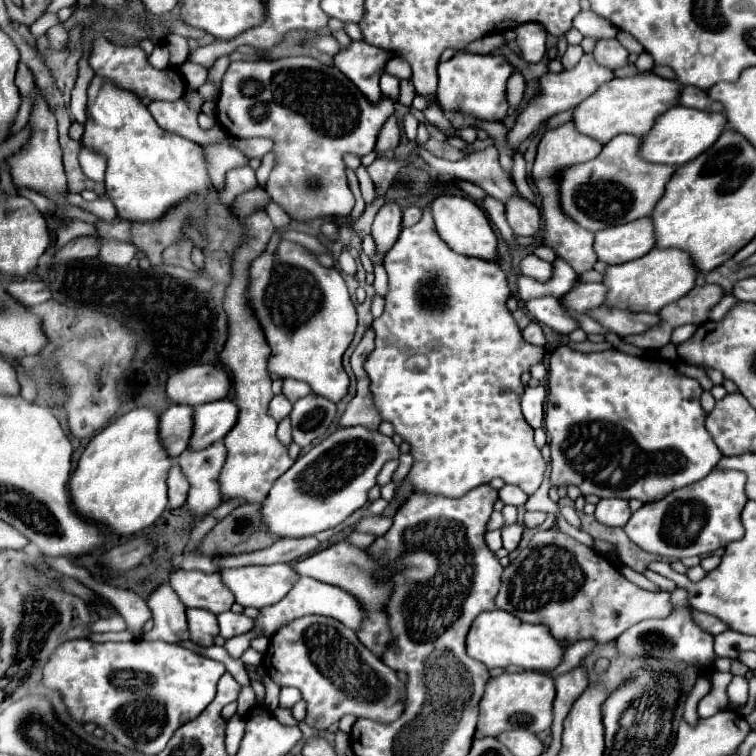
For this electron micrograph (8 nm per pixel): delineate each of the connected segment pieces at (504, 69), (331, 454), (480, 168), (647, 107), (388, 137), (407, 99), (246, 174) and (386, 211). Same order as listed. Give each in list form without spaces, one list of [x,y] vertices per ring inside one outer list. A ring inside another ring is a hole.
[[[459,51],[453,59],[439,65],[437,99],[445,109],[461,109],[485,121],[503,121],[507,117],[507,79],[513,65],[505,55],[473,55]]]
[[[361,425],[337,429],[275,481],[261,509],[267,527],[279,537],[307,537],[337,527],[367,503],[367,493],[377,485],[381,467],[399,455],[399,446],[377,429]]]
[[[417,145],[415,155],[421,157],[433,173],[447,173],[457,179],[471,181],[479,187],[483,187],[493,199],[507,203],[511,197],[517,195],[517,187],[513,185],[509,173],[505,173],[499,165],[499,155],[493,145],[485,147],[483,151],[465,155],[461,161],[447,161],[441,157],[435,157],[425,147]]]
[[[639,73],[625,79],[611,79],[609,83],[601,85],[587,101],[575,107],[573,121],[583,135],[597,137],[597,141],[607,143],[611,137],[619,133],[635,133],[647,135],[649,129],[655,125],[657,117],[677,105],[681,85],[671,79],[663,79],[655,73]]]
[[[389,117],[387,125],[383,125],[383,129],[379,133],[379,141],[377,141],[375,151],[377,153],[393,151],[399,145],[399,139],[401,139],[401,127],[399,127],[399,123],[397,123],[395,117]]]
[[[408,79],[401,80],[398,102],[410,108],[412,106],[412,102],[415,96],[416,91],[412,82]]]
[[[243,165],[243,167],[231,169],[231,173],[227,173],[227,177],[225,177],[223,191],[217,193],[217,195],[219,195],[219,201],[227,207],[237,195],[241,195],[241,193],[253,189],[255,185],[257,185],[255,171],[253,171],[249,165]]]
[[[387,203],[381,207],[371,227],[371,235],[379,257],[383,257],[395,245],[399,233],[401,233],[401,209],[395,203]]]

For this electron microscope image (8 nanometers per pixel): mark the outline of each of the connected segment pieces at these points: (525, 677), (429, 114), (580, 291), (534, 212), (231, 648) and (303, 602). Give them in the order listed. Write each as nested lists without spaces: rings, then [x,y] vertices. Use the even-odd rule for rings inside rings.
[[[583,639],[565,649],[563,661],[551,675],[535,673],[535,671],[525,671],[525,673],[503,673],[499,677],[493,677],[487,683],[485,695],[479,703],[479,721],[477,721],[477,731],[495,737],[497,733],[511,731],[511,729],[527,729],[531,733],[541,733],[547,731],[553,723],[553,699],[555,699],[555,677],[561,673],[571,671],[577,667],[597,645],[597,641]]]
[[[429,107],[427,111],[423,111],[423,115],[425,115],[425,119],[429,121],[429,123],[433,123],[437,129],[447,129],[447,127],[451,127],[451,123],[437,111],[437,107]]]
[[[583,283],[579,287],[573,287],[565,297],[565,305],[571,305],[571,309],[585,313],[589,309],[601,307],[607,297],[607,287],[601,283]]]
[[[521,195],[511,201],[511,205],[505,205],[507,209],[507,221],[515,235],[523,237],[533,237],[541,231],[541,213],[537,205],[525,201]]]
[[[245,633],[245,635],[241,635],[241,637],[233,637],[233,639],[229,639],[227,641],[227,651],[229,651],[229,655],[231,657],[241,657],[243,655],[243,651],[249,647],[249,643],[251,643],[251,639],[255,639],[255,637],[261,637],[263,633]]]
[[[299,577],[299,581],[295,583],[295,587],[279,603],[261,609],[261,615],[255,619],[255,629],[263,629],[265,635],[271,637],[277,629],[281,629],[283,625],[287,625],[289,621],[305,617],[305,615],[333,617],[333,619],[339,619],[343,625],[347,625],[349,629],[355,631],[359,627],[361,619],[363,619],[363,609],[359,609],[359,601],[355,601],[349,593],[343,593],[343,589],[331,587],[331,585],[321,583],[317,579]]]

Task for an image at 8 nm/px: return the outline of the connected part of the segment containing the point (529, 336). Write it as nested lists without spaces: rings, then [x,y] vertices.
[[[535,321],[529,323],[529,325],[523,329],[523,339],[525,339],[527,343],[531,343],[531,345],[545,345],[545,343],[547,343],[541,327],[539,327]]]

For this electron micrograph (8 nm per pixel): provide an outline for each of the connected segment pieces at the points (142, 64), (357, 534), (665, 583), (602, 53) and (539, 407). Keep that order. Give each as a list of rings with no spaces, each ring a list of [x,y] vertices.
[[[97,39],[95,49],[91,53],[89,65],[97,75],[105,75],[111,81],[115,81],[119,87],[135,91],[141,99],[165,99],[165,101],[177,101],[179,97],[185,95],[185,85],[183,85],[183,75],[179,73],[179,67],[167,67],[163,71],[151,67],[145,51],[141,47],[119,47],[109,43],[107,39]]]
[[[353,531],[347,539],[349,539],[353,545],[357,545],[357,547],[367,547],[367,545],[371,545],[371,543],[375,541],[375,535],[371,535],[371,533],[361,533],[361,531]]]
[[[647,569],[643,575],[645,575],[647,579],[651,579],[651,581],[653,581],[653,583],[655,583],[655,585],[661,589],[661,591],[669,591],[669,593],[671,593],[671,591],[677,587],[677,585],[675,585],[671,579],[661,577],[659,573],[653,573],[653,571],[649,571],[649,569]]]
[[[617,39],[599,40],[593,47],[595,61],[599,61],[599,65],[609,69],[627,65],[627,55],[629,55],[627,49]]]
[[[539,383],[537,387],[527,387],[523,397],[521,397],[521,409],[523,417],[531,427],[541,427],[543,425],[544,413],[543,404],[545,401],[545,385]]]

